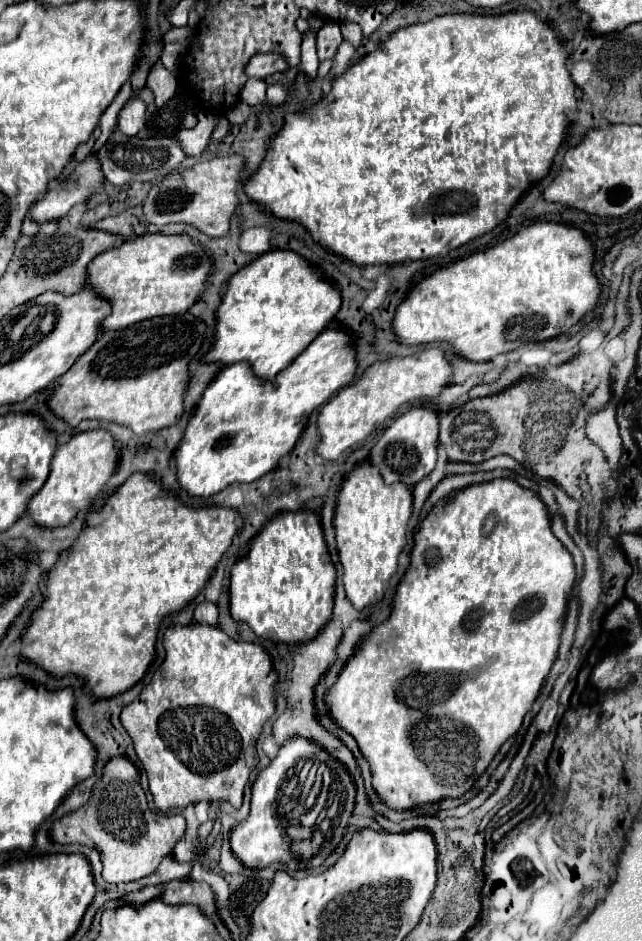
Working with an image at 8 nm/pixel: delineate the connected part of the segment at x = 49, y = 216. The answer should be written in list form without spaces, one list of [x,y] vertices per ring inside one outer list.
[[[92,152],[84,162],[76,164],[72,176],[66,182],[50,188],[46,196],[30,208],[30,216],[38,224],[56,222],[68,216],[74,206],[86,204],[88,198],[102,190],[102,184],[104,180],[98,168],[98,152]]]

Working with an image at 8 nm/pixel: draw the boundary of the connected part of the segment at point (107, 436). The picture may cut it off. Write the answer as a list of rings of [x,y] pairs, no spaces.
[[[86,430],[78,432],[70,442],[60,444],[50,466],[50,476],[42,490],[30,500],[28,512],[40,526],[56,528],[68,526],[80,510],[90,512],[102,486],[116,474],[120,466],[120,452],[116,440],[108,430]]]

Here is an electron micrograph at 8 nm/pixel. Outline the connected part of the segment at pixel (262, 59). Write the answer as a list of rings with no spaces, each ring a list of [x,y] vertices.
[[[256,54],[244,68],[244,74],[248,78],[256,78],[256,80],[264,80],[266,76],[272,76],[274,72],[282,72],[286,70],[286,60],[278,54]]]

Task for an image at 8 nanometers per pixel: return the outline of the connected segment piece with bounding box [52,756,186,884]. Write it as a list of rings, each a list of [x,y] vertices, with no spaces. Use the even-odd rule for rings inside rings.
[[[118,756],[104,766],[88,804],[54,822],[52,840],[96,848],[104,864],[104,880],[122,884],[156,872],[158,864],[172,854],[174,844],[182,840],[184,830],[186,822],[180,814],[154,814],[148,808],[138,768],[128,758]]]

